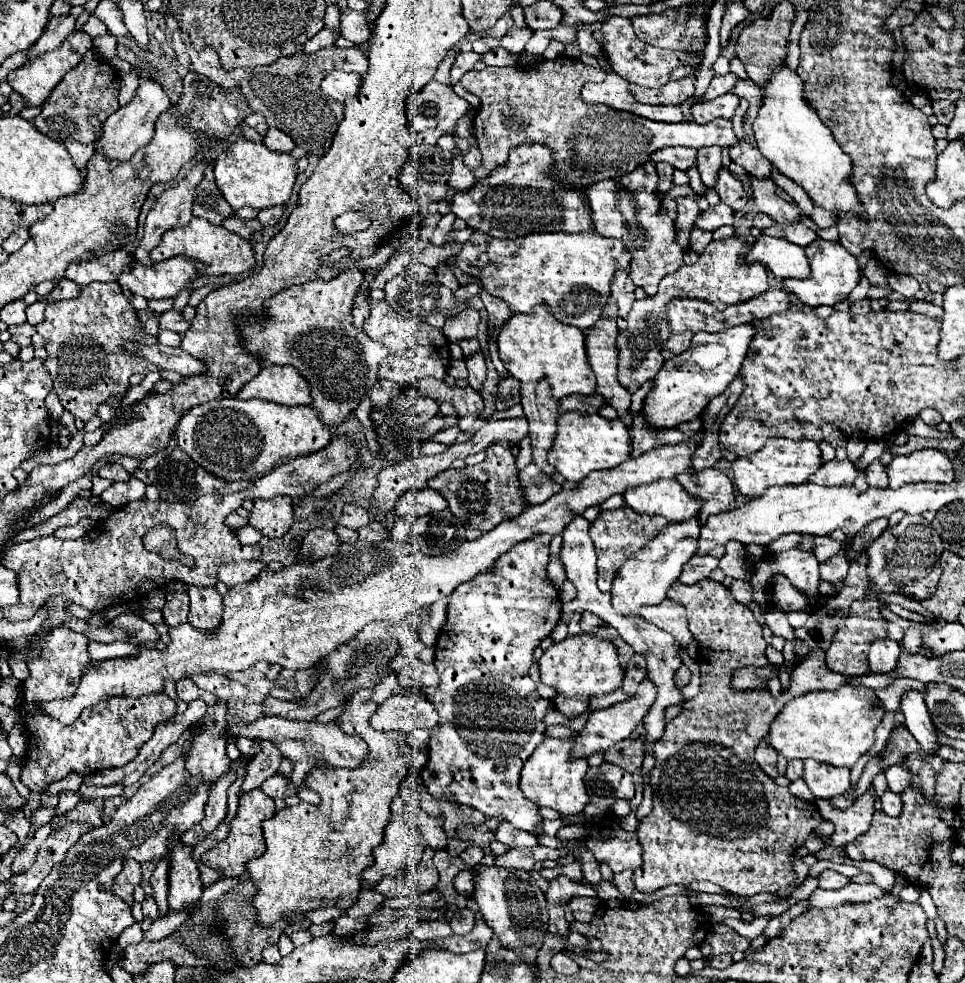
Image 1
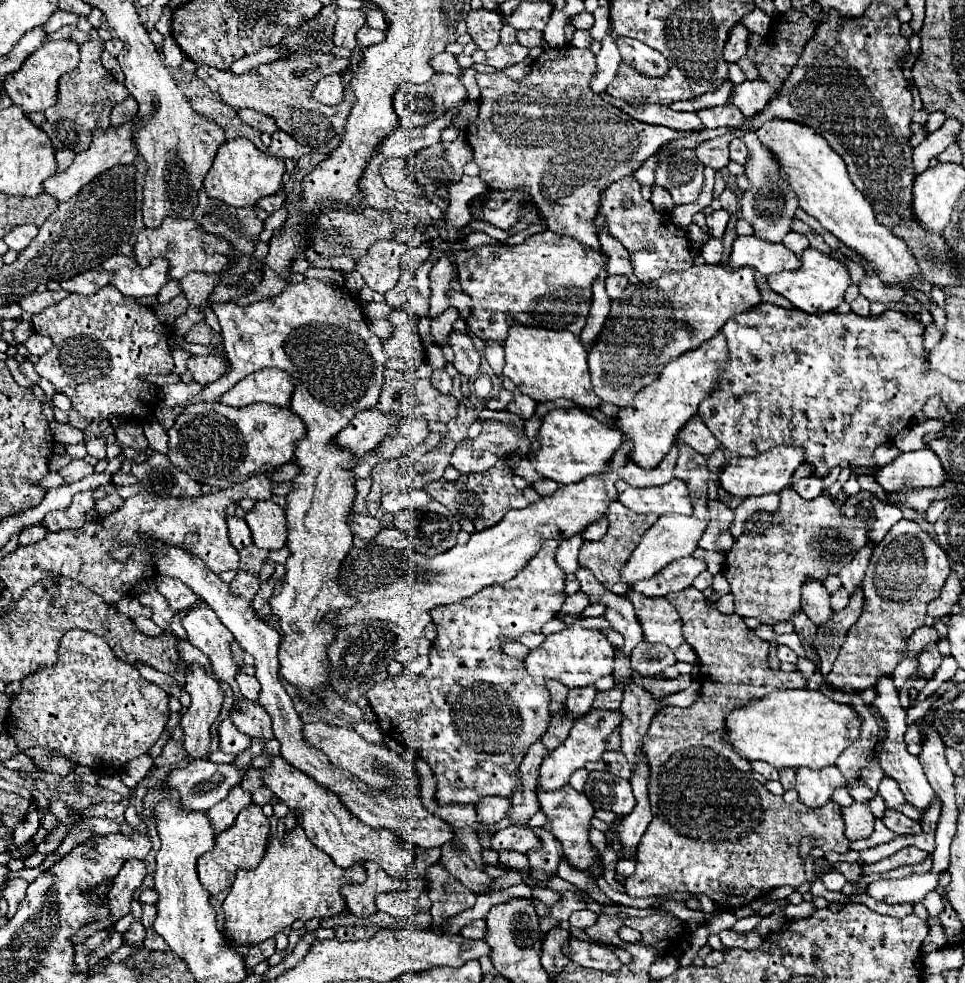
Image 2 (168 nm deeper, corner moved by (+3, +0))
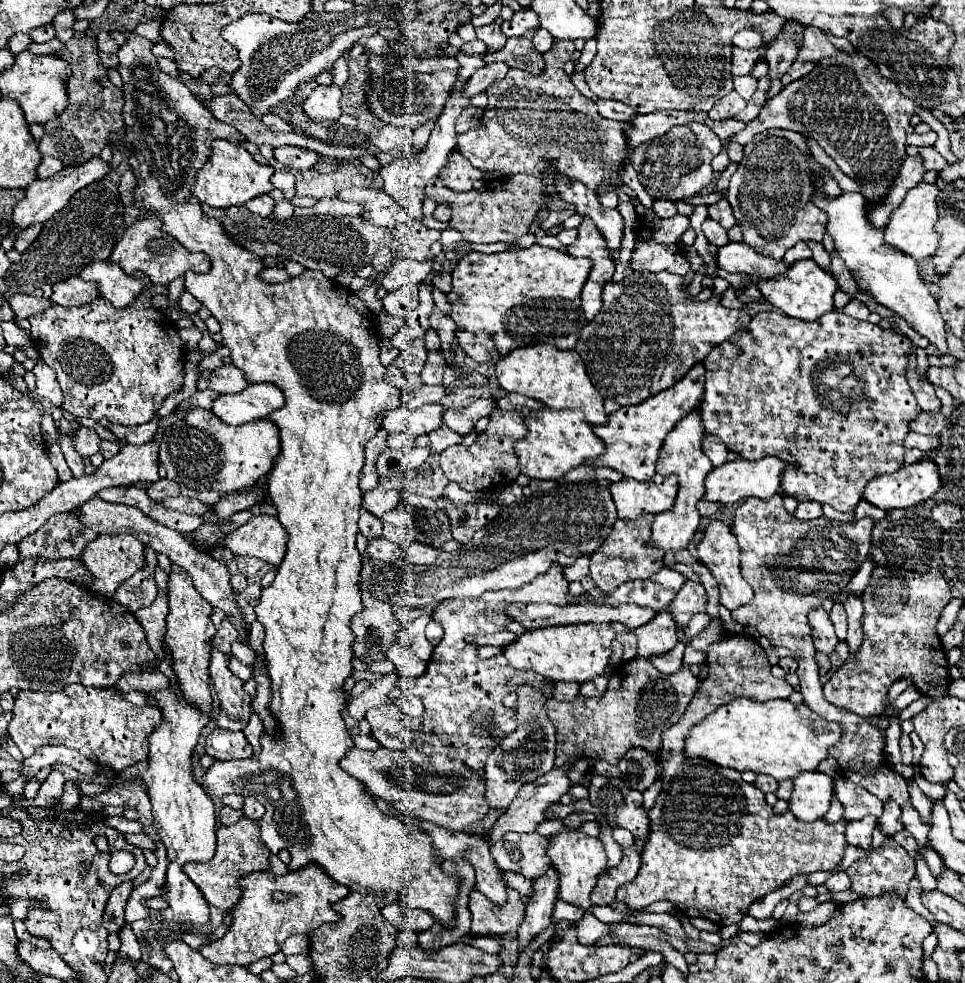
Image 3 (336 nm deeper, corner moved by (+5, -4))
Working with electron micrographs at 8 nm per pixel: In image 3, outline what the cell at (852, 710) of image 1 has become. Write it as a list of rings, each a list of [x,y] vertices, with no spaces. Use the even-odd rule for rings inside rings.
[[[740,697],[718,707],[702,723],[694,725],[684,751],[688,757],[702,757],[720,767],[766,773],[776,781],[784,781],[794,779],[802,771],[816,771],[840,735],[844,735],[844,731],[838,723],[814,715],[804,703],[794,705],[788,699],[758,703]]]

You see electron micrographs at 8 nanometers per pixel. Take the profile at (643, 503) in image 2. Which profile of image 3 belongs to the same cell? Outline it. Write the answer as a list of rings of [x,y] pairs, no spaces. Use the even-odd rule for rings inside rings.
[[[654,475],[650,481],[640,483],[636,479],[622,479],[610,485],[612,499],[618,509],[618,517],[636,519],[646,513],[662,513],[674,507],[678,495],[676,475]]]

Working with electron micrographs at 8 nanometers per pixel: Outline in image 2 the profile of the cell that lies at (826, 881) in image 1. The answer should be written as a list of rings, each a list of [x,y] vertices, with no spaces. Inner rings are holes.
[[[832,869],[832,871],[828,871],[828,873],[822,877],[822,883],[824,883],[826,889],[830,889],[830,891],[840,891],[840,889],[844,887],[846,879],[844,879],[844,875],[842,875],[840,871]]]

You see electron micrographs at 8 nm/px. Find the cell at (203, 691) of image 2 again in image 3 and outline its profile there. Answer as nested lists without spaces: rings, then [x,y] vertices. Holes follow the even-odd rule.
[[[172,565],[172,573],[168,579],[168,607],[170,613],[166,617],[166,645],[174,655],[174,671],[184,695],[188,695],[188,703],[196,703],[200,711],[212,713],[212,697],[210,697],[210,647],[208,639],[216,633],[214,623],[210,621],[212,607],[210,603],[192,587],[192,579],[180,567]]]

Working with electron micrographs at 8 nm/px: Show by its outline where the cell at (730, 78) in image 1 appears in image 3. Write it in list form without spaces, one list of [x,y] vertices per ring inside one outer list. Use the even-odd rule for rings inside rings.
[[[660,109],[648,115],[638,115],[632,123],[628,123],[628,149],[638,147],[640,143],[664,135],[674,125],[686,125],[690,121],[706,121],[708,113],[694,111],[678,111],[678,109]]]

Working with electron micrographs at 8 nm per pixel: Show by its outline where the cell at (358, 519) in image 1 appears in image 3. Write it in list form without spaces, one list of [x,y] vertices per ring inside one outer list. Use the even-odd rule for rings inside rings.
[[[370,537],[366,553],[372,559],[380,559],[380,561],[396,561],[396,559],[404,557],[404,551],[396,543],[392,543],[384,537]]]

